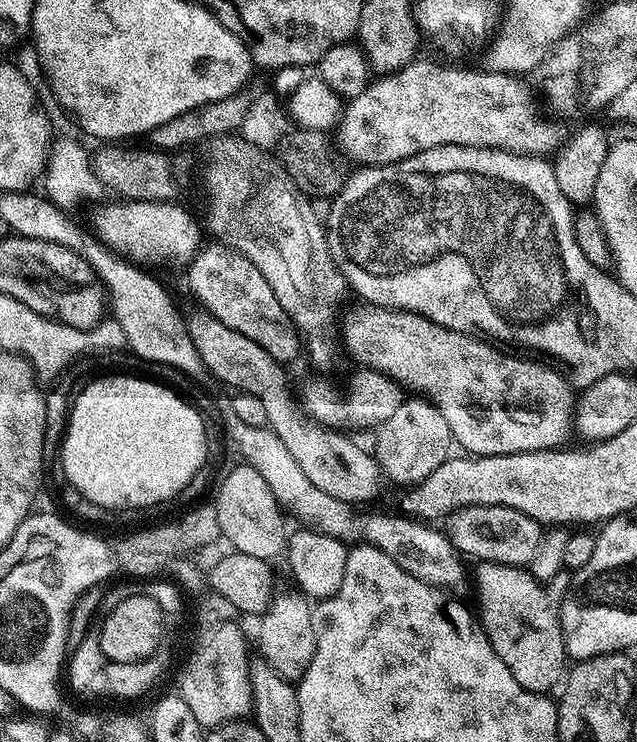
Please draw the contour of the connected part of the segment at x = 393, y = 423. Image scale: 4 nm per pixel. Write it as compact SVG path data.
M407 397L402 406L398 406L394 418L389 417L386 422L388 426L381 432L382 438L374 438L374 457L387 479L403 486L415 485L449 458L454 441L446 418L425 397Z

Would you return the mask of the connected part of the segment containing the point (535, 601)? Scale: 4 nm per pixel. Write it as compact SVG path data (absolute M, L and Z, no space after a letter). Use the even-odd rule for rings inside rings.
M477 563L474 568L474 586L476 584L480 594L480 620L478 619L479 627L488 635L490 646L494 646L494 654L498 654L498 658L502 658L502 662L506 662L506 666L510 666L510 674L514 674L514 679L518 682L518 686L522 686L531 692L543 692L545 694L551 693L552 687L559 685L566 676L566 653L563 640L562 626L560 625L560 613L558 611L561 605L561 597L551 596L548 592L542 592L543 587L533 579L532 573L525 570L523 567L504 566L502 564L492 563Z

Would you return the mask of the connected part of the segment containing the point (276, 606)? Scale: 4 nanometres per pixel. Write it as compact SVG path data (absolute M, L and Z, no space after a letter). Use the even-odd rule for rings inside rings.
M297 589L275 591L267 610L259 617L260 628L256 636L259 655L284 679L296 682L304 676L313 660L316 649L312 622L312 606L309 599Z

